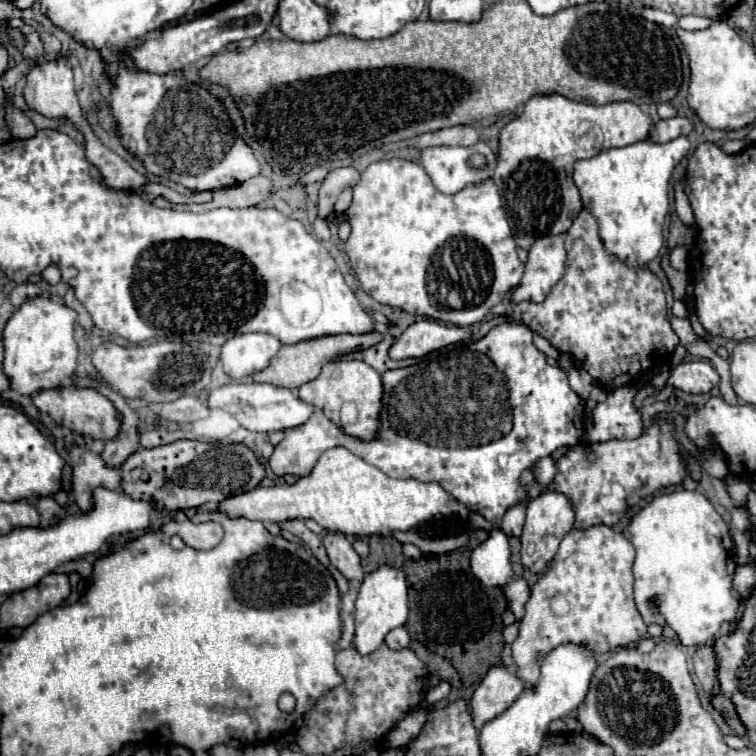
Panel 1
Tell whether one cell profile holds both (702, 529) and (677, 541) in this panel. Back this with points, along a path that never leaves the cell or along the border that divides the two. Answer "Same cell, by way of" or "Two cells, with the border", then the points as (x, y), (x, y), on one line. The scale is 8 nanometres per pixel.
Same cell, by way of (690, 539)

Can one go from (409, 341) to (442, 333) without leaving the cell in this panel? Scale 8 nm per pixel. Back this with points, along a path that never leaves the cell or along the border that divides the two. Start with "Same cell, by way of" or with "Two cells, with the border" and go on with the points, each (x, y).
Same cell, by way of (419, 332)

